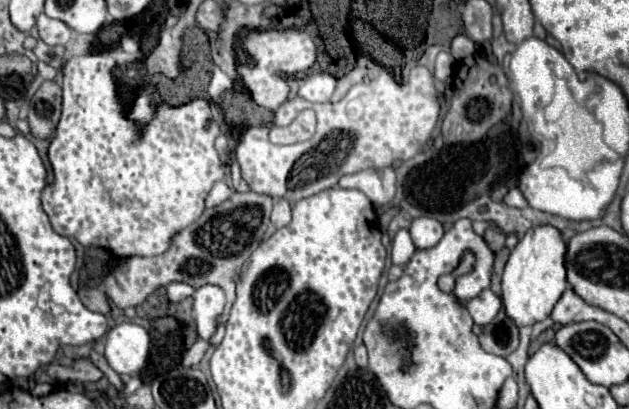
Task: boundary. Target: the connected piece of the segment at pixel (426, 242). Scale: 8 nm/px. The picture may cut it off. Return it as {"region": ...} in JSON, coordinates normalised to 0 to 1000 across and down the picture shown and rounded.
{"region":[[[665,531],[652,550],[652,575],[655,575],[661,609],[684,609],[703,584],[706,555],[700,540],[687,531]]]}

